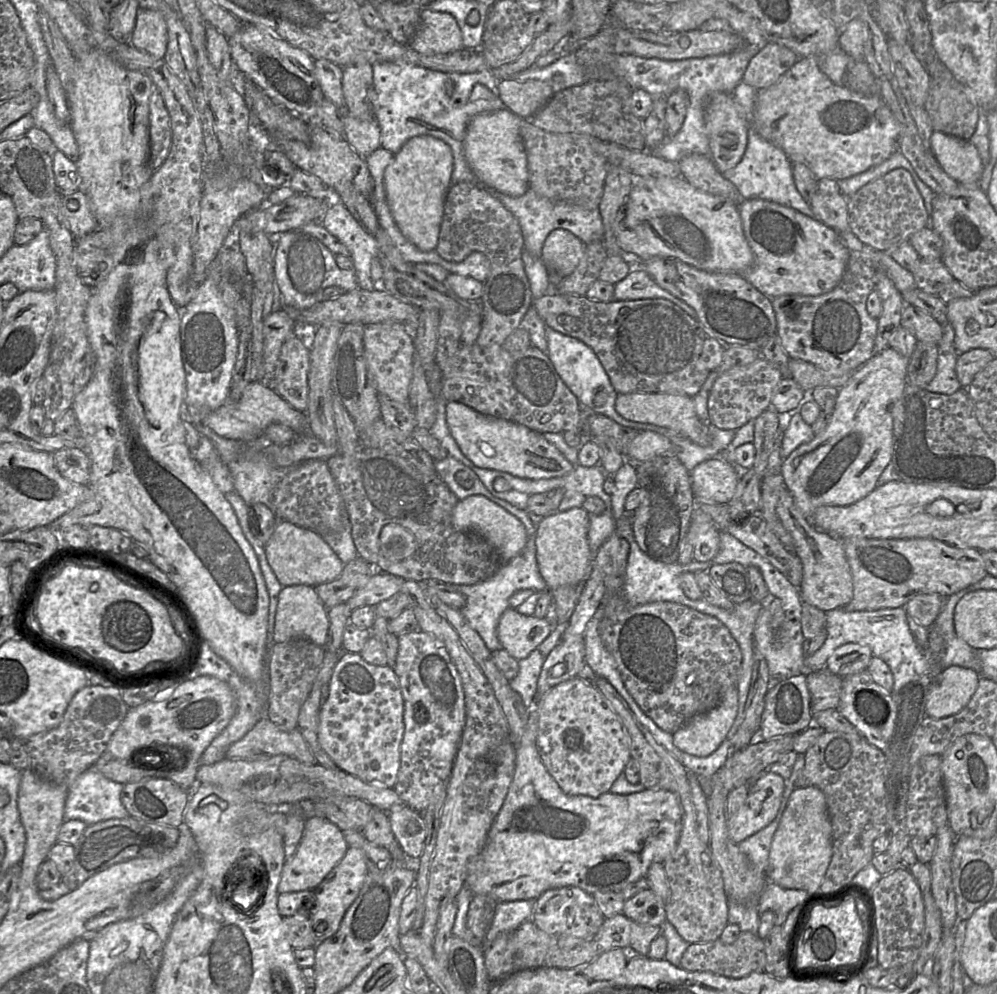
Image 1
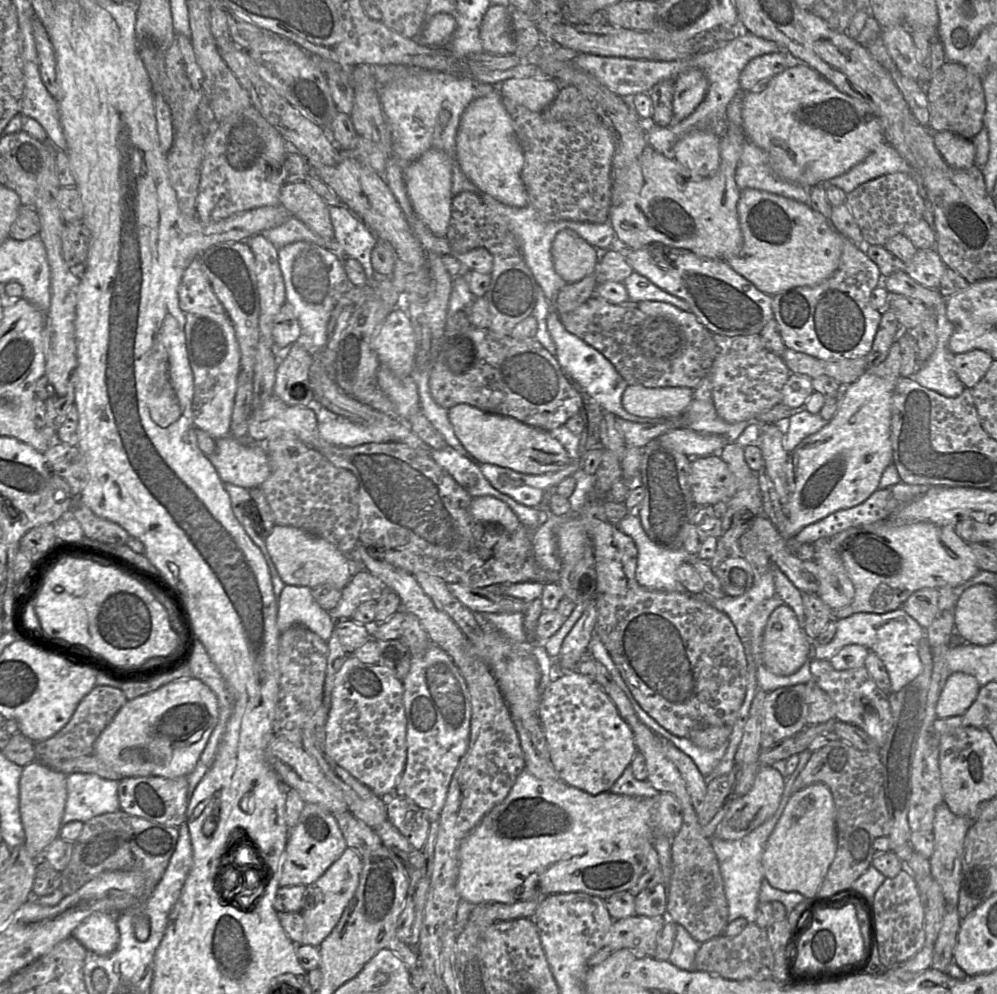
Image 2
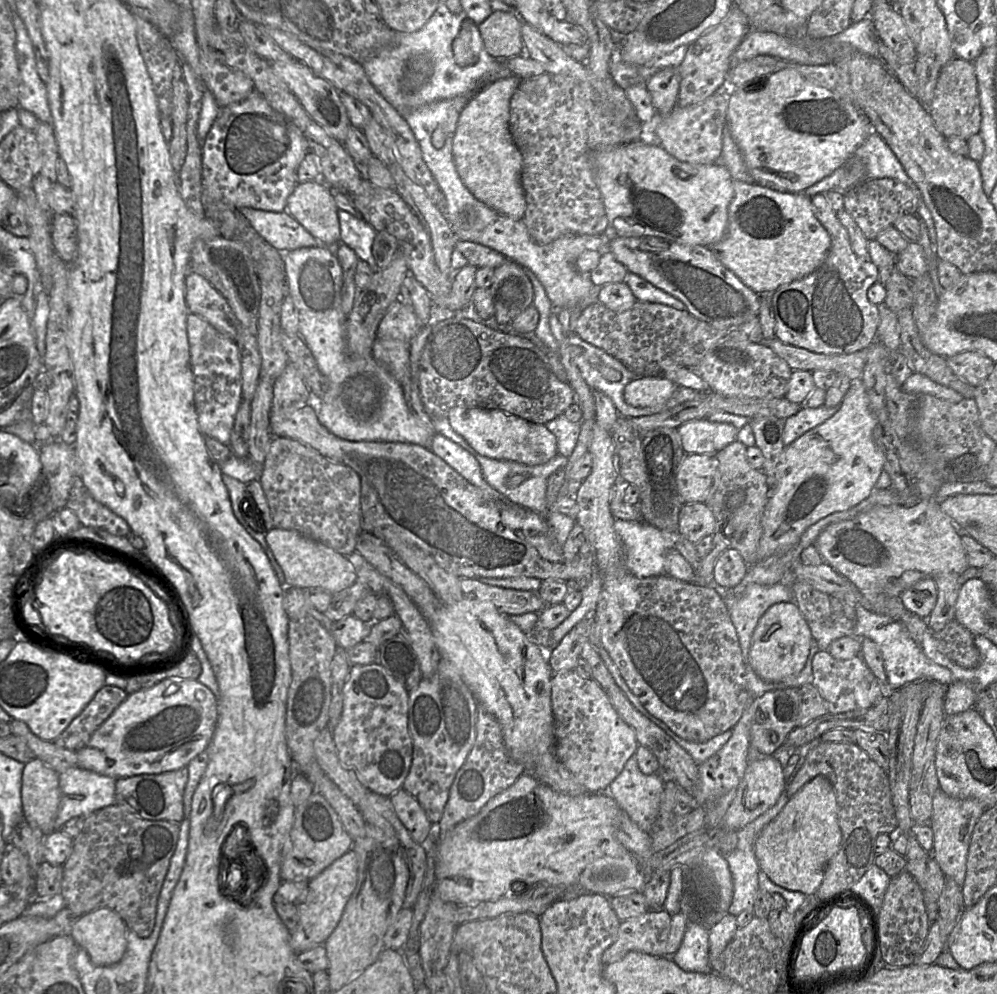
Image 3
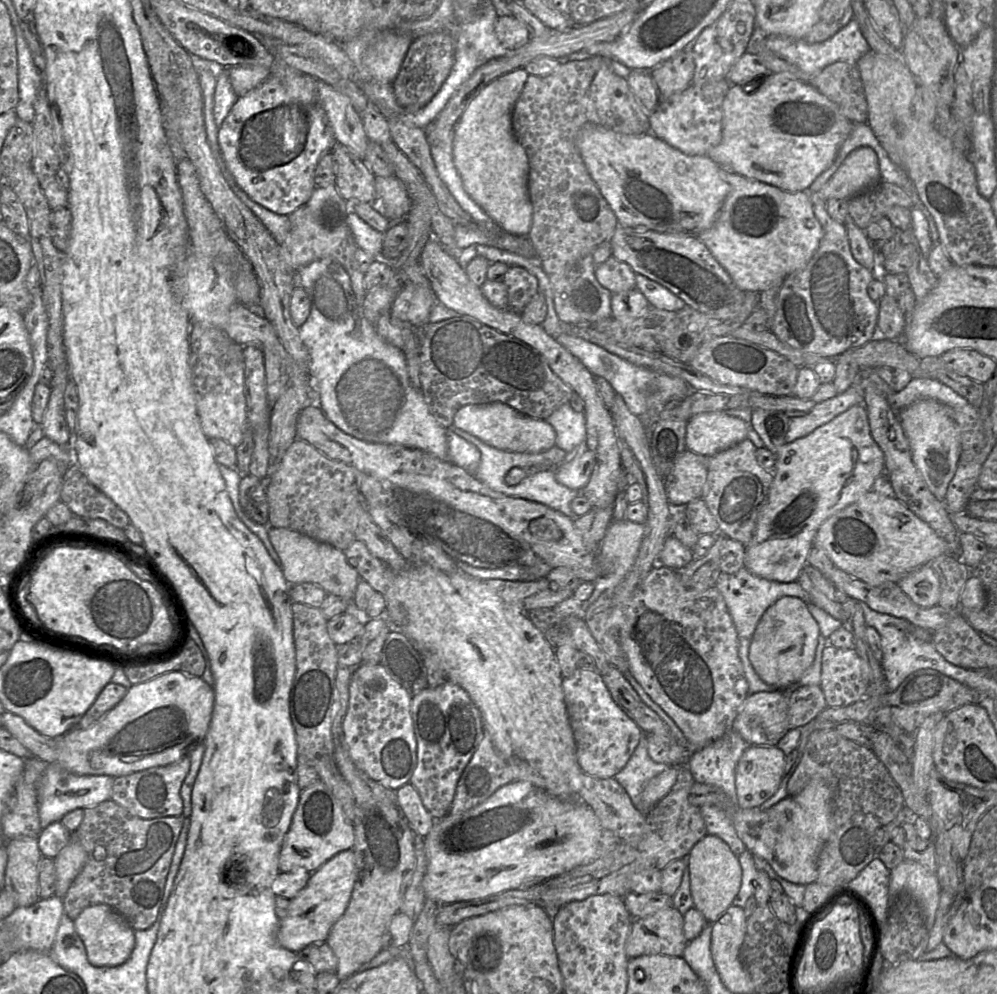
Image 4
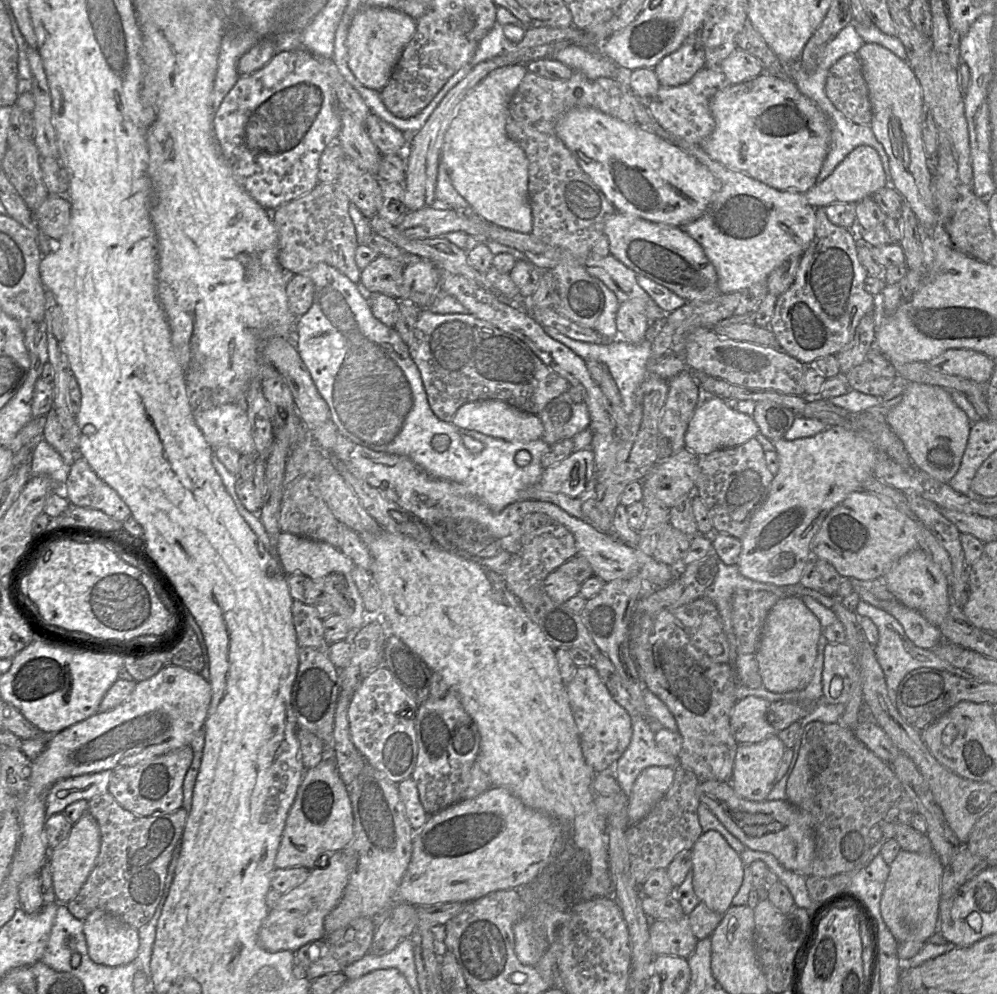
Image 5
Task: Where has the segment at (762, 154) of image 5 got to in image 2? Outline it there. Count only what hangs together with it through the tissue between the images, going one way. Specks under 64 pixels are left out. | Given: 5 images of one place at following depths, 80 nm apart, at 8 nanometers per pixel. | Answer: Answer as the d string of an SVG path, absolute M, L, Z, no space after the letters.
M805 63L774 76L761 92L745 92L741 115L743 133L767 152L776 175L807 189L844 174L885 141L880 120L865 103L839 91Z

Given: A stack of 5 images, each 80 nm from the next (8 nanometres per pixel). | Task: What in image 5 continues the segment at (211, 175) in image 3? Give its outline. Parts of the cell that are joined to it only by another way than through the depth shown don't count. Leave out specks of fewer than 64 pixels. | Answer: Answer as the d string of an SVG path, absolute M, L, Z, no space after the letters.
M305 49L276 53L261 70L250 75L240 76L234 87L224 98L214 115L214 134L220 150L227 160L234 176L244 189L265 209L275 211L281 205L310 193L319 183L319 162L324 150L337 142L341 128L339 105L329 83L328 76L322 71L318 60Z

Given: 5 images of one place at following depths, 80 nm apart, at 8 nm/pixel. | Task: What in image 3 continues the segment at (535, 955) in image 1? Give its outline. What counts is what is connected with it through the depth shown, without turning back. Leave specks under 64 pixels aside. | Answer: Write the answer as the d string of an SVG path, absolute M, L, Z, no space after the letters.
M659 909L621 922L617 939L604 951L602 962L606 965L619 961L629 952L666 955L671 920L672 916L665 909Z

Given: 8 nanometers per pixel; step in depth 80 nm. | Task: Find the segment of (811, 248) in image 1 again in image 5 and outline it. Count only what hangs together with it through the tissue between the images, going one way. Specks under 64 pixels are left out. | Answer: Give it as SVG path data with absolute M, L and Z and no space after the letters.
M630 94L630 104L635 113L637 125L672 142L684 152L696 158L709 169L718 183L718 189L703 214L681 228L702 246L706 256L713 264L717 272L721 294L740 291L766 280L772 271L785 260L793 256L802 256L809 248L815 237L816 210L807 202L805 194L774 189L741 172L723 166L705 153L700 145L688 143L664 130L649 112L645 100Z

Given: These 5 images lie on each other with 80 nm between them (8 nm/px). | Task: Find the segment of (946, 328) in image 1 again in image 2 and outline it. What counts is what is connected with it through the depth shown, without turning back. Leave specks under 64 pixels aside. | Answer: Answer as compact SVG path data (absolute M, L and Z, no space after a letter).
M945 301L934 310L937 323L937 344L931 357L912 375L914 381L929 390L935 391L948 398L959 396L965 389L958 379L953 366L954 354L949 350L949 339L953 325L946 317Z

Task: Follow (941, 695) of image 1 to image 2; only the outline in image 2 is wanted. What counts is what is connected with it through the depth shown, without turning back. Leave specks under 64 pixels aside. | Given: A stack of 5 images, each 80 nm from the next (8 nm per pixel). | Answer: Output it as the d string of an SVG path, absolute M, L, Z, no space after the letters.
M964 672L951 673L936 704L938 718L963 714L975 701L980 685L977 679Z

